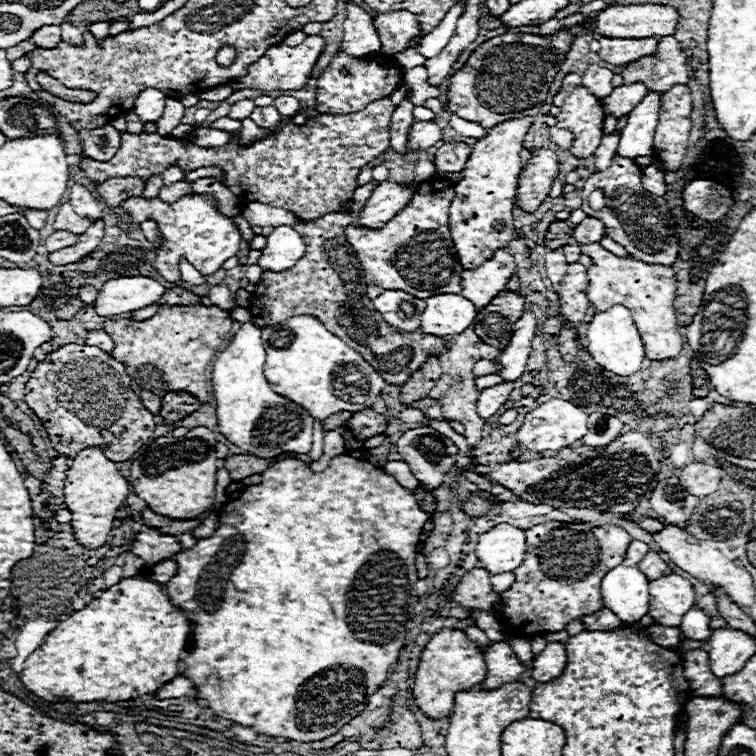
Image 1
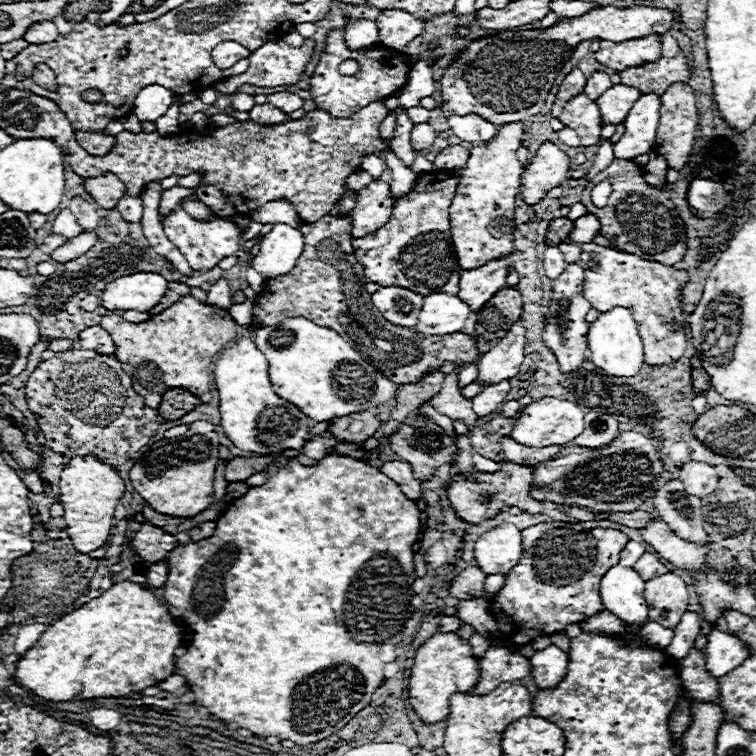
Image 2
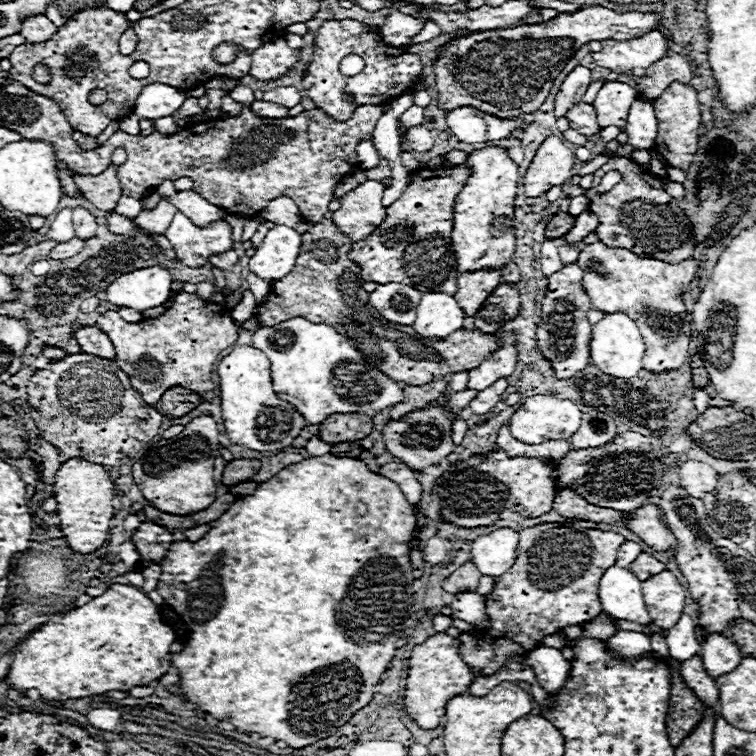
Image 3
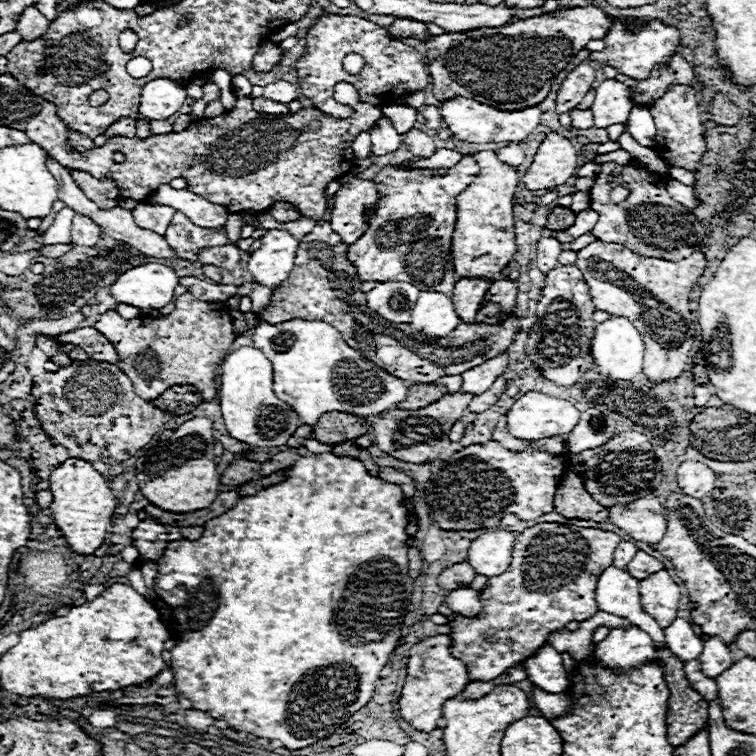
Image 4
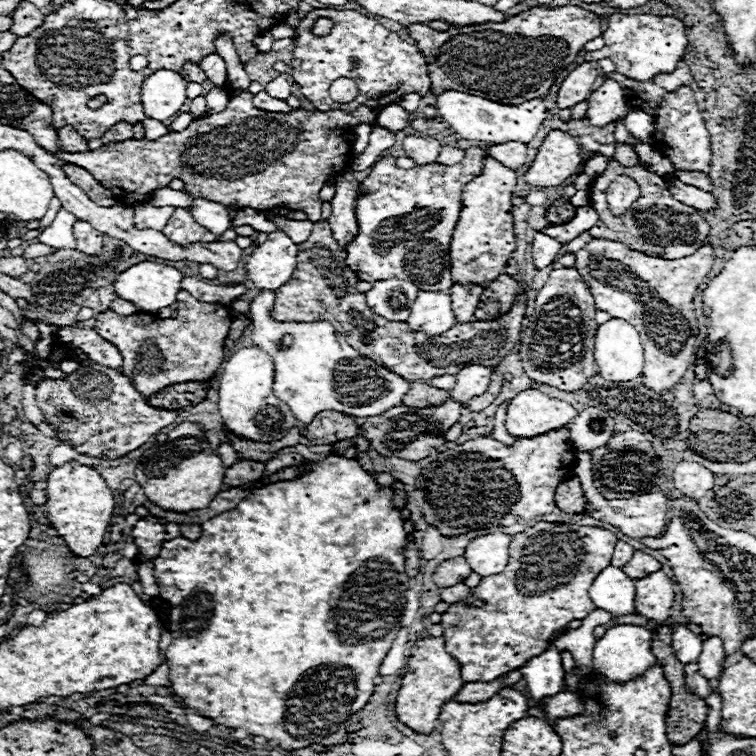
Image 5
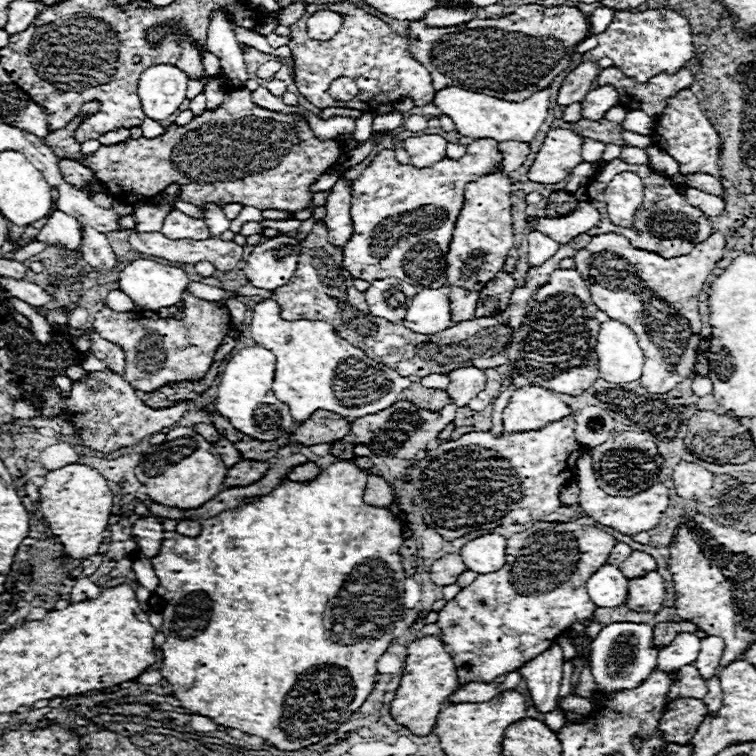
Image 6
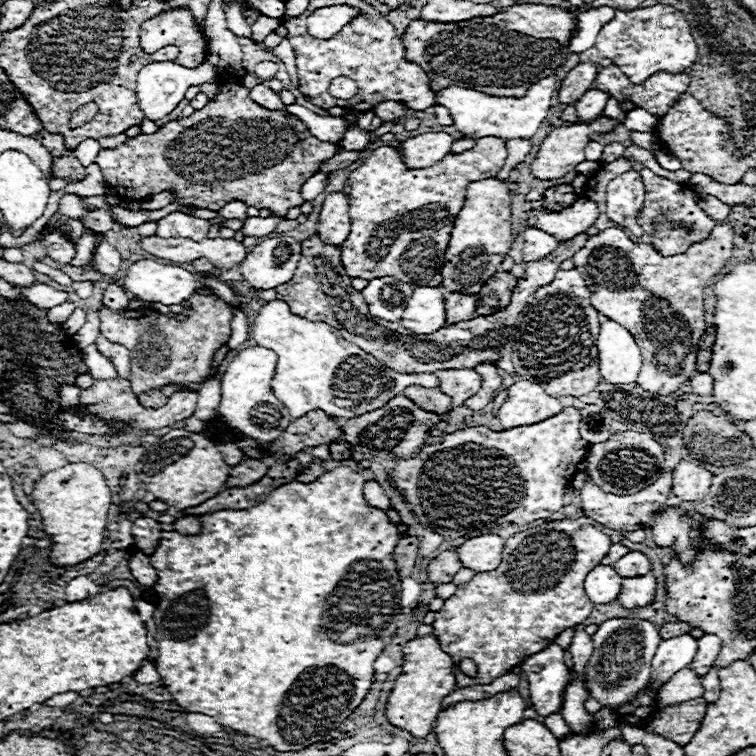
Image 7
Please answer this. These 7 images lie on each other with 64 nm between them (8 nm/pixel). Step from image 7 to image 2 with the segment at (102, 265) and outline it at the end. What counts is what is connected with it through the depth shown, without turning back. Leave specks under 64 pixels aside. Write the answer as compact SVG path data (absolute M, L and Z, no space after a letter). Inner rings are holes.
M74 198L72 204L70 204L70 210L72 210L76 222L80 224L82 232L92 232L92 230L96 230L96 226L98 226L98 214L96 214L96 210L94 210L86 200Z

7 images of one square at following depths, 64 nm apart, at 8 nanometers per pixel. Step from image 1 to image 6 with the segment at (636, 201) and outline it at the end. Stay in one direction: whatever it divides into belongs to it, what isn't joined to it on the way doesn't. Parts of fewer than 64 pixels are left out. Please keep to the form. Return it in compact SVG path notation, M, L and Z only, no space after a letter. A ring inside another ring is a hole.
M620 158L616 160L610 160L604 164L604 168L600 172L596 172L588 184L586 184L586 194L590 198L590 202L600 210L600 220L596 226L592 226L592 230L588 230L590 236L596 236L596 234L604 234L604 232L620 232L624 234L632 246L640 246L644 250L652 250L664 258L674 258L674 256L680 256L680 254L688 254L692 250L692 246L704 242L704 238L708 238L714 230L712 230L712 224L710 220L706 218L706 214L702 210L698 210L696 206L690 206L682 194L678 194L678 188L676 184L668 178L668 176L662 176L662 174L656 174L650 166L644 166L644 164L626 164L622 162ZM620 172L636 172L642 182L644 182L644 202L642 206L638 208L636 212L636 218L634 218L634 226L640 230L640 234L636 234L632 228L622 228L622 226L616 226L608 220L608 214L606 214L606 204L604 204L604 188L608 186L608 182L612 180L612 176L620 174Z

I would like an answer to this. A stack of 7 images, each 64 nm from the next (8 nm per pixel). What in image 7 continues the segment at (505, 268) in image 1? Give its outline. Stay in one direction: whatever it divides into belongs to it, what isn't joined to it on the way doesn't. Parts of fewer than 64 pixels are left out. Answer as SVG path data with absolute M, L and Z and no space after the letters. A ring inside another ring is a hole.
M448 292L444 294L444 306L446 306L448 324L470 320L474 318L474 312L476 312L476 296Z

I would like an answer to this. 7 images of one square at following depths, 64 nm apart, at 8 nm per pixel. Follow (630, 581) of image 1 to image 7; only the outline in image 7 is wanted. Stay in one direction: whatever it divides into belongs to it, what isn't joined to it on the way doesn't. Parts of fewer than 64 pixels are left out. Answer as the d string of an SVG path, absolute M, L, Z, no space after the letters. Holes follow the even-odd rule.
M596 566L584 578L584 592L594 604L608 604L620 594L620 574L612 566Z

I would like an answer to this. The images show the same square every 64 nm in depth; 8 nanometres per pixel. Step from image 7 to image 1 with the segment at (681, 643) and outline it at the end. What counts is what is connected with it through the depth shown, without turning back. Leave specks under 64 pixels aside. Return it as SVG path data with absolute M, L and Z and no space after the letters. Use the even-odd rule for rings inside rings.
M692 608L692 610L688 610L688 614L684 614L682 624L678 628L680 628L682 638L688 638L688 640L708 640L710 632L712 632L708 628L708 622L710 622L710 618L702 610Z

